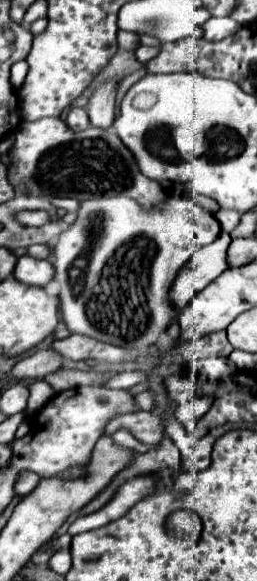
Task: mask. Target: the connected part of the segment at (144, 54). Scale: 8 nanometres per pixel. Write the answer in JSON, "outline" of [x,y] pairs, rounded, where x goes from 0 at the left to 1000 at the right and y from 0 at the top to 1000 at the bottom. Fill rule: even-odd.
{"outline":[[[541,77],[525,84],[525,98],[549,105],[549,108],[572,108],[580,102],[595,102],[603,95],[619,91],[619,81],[572,81],[572,77]]]}

